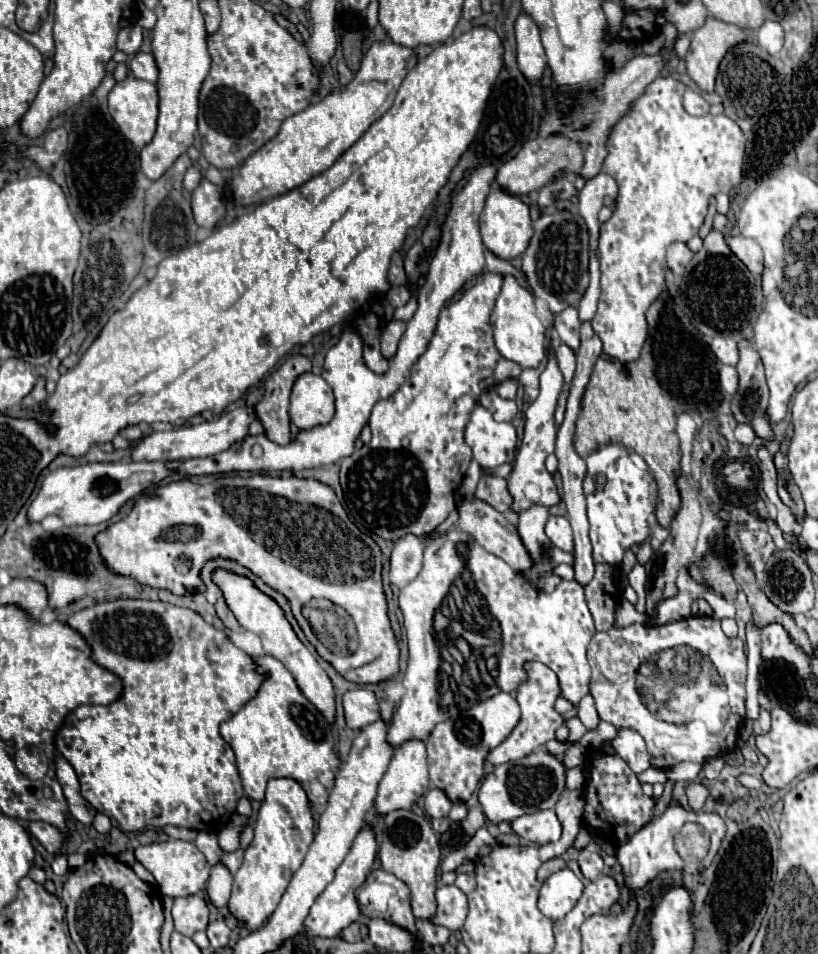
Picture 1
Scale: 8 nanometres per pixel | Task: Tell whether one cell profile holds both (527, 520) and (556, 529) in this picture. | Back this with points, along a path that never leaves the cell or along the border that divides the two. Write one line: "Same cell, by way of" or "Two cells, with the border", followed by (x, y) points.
Two cells, with the border (550, 515), (545, 526), (545, 534), (548, 536), (548, 539), (557, 548), (560, 548), (560, 551), (574, 553)

